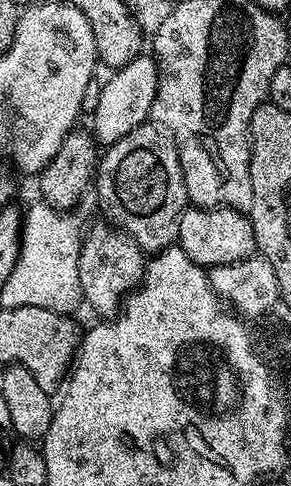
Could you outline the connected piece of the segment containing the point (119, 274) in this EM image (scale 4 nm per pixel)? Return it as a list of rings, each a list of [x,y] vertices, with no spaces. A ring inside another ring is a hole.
[[[111,223],[103,224],[89,224],[83,234],[78,259],[78,279],[86,305],[94,312],[101,313],[101,318],[108,319],[121,308],[124,298],[143,281],[146,257],[127,233],[121,233]]]

